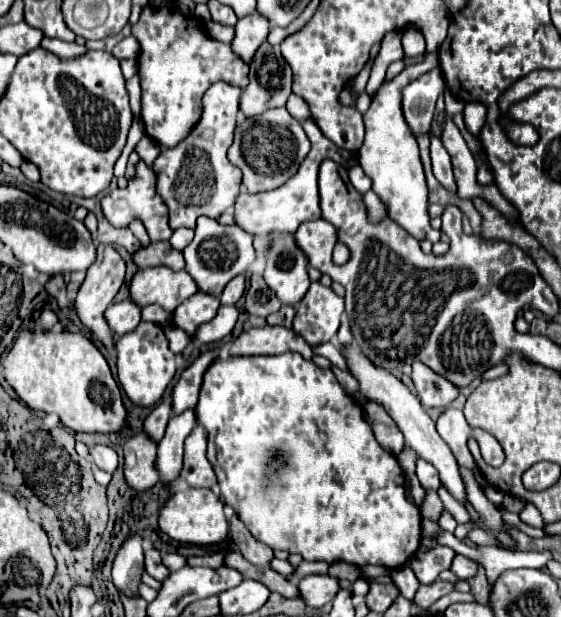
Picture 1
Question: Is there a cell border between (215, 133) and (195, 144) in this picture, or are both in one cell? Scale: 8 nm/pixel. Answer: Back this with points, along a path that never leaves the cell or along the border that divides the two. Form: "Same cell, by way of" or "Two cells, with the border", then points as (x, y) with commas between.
Same cell, by way of (211, 146)

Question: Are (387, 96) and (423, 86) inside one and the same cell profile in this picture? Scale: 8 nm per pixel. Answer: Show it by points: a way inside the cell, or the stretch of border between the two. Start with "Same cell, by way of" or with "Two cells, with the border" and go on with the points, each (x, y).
Two cells, with the border (416, 135), (409, 128), (403, 114), (403, 88), (414, 82), (425, 72), (440, 67)

